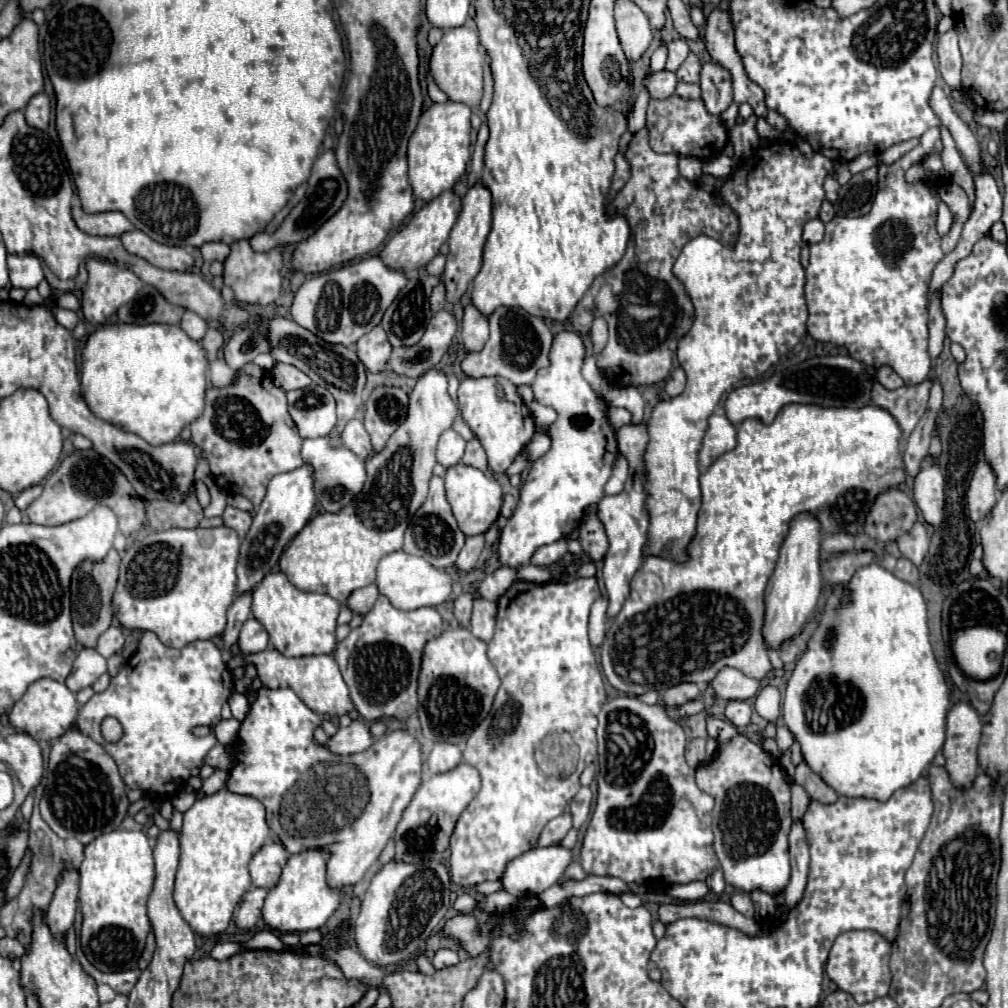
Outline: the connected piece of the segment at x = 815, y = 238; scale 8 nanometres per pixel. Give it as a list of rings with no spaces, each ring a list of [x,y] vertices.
[[[812,219],[804,225],[804,231],[802,231],[804,243],[812,245],[812,243],[818,243],[822,237],[824,237],[824,223],[820,219]]]

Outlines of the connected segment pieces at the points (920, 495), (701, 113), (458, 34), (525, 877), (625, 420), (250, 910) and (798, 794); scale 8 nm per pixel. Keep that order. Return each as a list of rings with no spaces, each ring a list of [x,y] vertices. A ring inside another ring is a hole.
[[[930,457],[924,459],[924,467],[914,481],[914,503],[928,525],[940,527],[944,521],[944,477]]]
[[[672,95],[664,101],[650,99],[646,127],[650,129],[650,147],[656,153],[680,153],[680,155],[696,155],[702,161],[712,159],[712,155],[722,153],[728,143],[728,131],[720,123],[720,119],[706,111],[704,103],[684,101],[678,95]]]
[[[462,25],[454,29],[446,29],[442,41],[434,47],[432,59],[430,59],[430,73],[440,85],[440,89],[452,99],[468,103],[472,109],[480,105],[482,99],[482,73],[484,73],[484,61],[478,41],[478,31],[472,25]]]
[[[562,845],[536,847],[508,863],[508,871],[502,875],[504,889],[514,897],[524,893],[540,895],[560,881],[572,859],[574,851]]]
[[[610,407],[608,409],[608,423],[614,429],[620,429],[622,425],[628,425],[630,419],[632,419],[632,415],[626,409],[618,409],[618,407]]]
[[[252,887],[244,895],[242,903],[234,911],[234,923],[236,923],[236,927],[240,927],[240,929],[252,929],[256,925],[256,921],[262,915],[262,903],[266,899],[266,893],[268,893],[266,889]]]
[[[792,785],[790,789],[792,789],[792,819],[796,823],[800,823],[804,819],[810,799],[808,799],[808,795],[804,795],[804,789],[800,785]]]

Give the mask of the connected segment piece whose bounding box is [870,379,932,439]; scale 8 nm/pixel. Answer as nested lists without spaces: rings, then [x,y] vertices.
[[[874,379],[870,395],[872,395],[874,405],[892,411],[892,415],[900,423],[900,427],[904,431],[904,439],[906,439],[926,411],[930,387],[932,387],[932,381],[928,379],[916,387],[900,387],[900,389],[890,391]]]

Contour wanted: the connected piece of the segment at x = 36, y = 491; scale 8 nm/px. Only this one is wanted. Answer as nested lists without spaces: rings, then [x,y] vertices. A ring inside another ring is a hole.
[[[36,485],[36,487],[30,487],[30,489],[22,491],[22,493],[16,497],[16,507],[18,507],[20,511],[24,511],[24,509],[40,495],[40,491],[42,491],[42,485]]]

